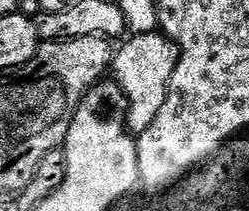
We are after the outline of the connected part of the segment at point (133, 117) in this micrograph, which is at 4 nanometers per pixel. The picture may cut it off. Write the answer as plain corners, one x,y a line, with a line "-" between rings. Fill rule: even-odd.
159,30
132,35
120,44
123,45
120,48
118,45
113,56
114,83
127,96
127,127
138,134
151,125
161,106
165,106
167,87
171,85
173,70
179,61
179,48

